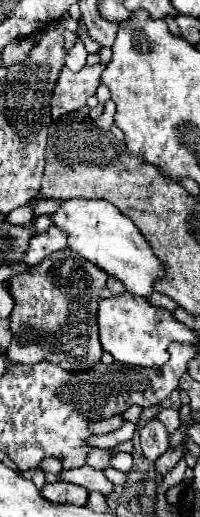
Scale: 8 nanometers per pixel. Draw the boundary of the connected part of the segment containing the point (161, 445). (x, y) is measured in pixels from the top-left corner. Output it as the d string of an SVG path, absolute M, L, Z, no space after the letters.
M152 418L150 422L146 422L144 428L140 430L140 446L142 446L144 456L152 462L168 450L170 446L168 432L166 432L166 426L158 418Z

